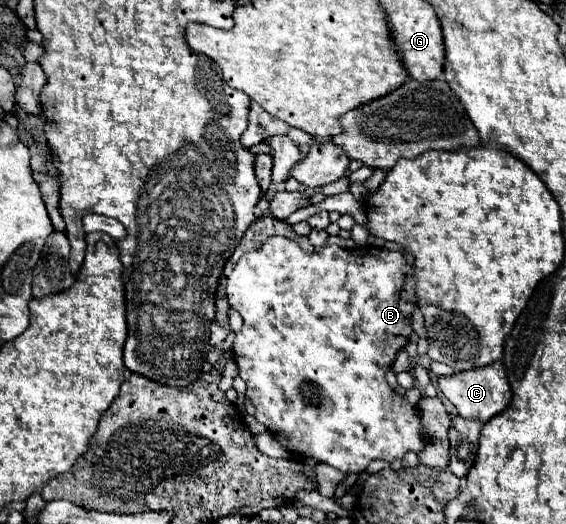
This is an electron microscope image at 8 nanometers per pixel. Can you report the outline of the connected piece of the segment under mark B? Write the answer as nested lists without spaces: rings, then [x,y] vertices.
[[[271,237],[267,243],[263,243],[261,249],[245,253],[239,259],[233,273],[227,277],[227,301],[243,317],[243,327],[239,333],[235,333],[233,357],[239,367],[239,377],[247,383],[247,399],[255,407],[255,419],[263,423],[287,451],[301,453],[305,457],[315,457],[317,461],[329,463],[331,467],[343,473],[361,473],[367,469],[367,465],[373,459],[393,461],[397,457],[403,457],[407,451],[419,453],[423,449],[423,435],[421,435],[421,423],[419,423],[417,411],[403,397],[391,395],[391,387],[385,381],[387,367],[393,365],[397,353],[405,347],[405,343],[409,341],[409,335],[413,333],[411,317],[417,305],[415,265],[407,263],[403,253],[391,251],[385,247],[373,247],[373,245],[363,245],[363,247],[353,247],[353,249],[325,245],[319,251],[303,253],[295,241],[285,239],[285,237]]]

